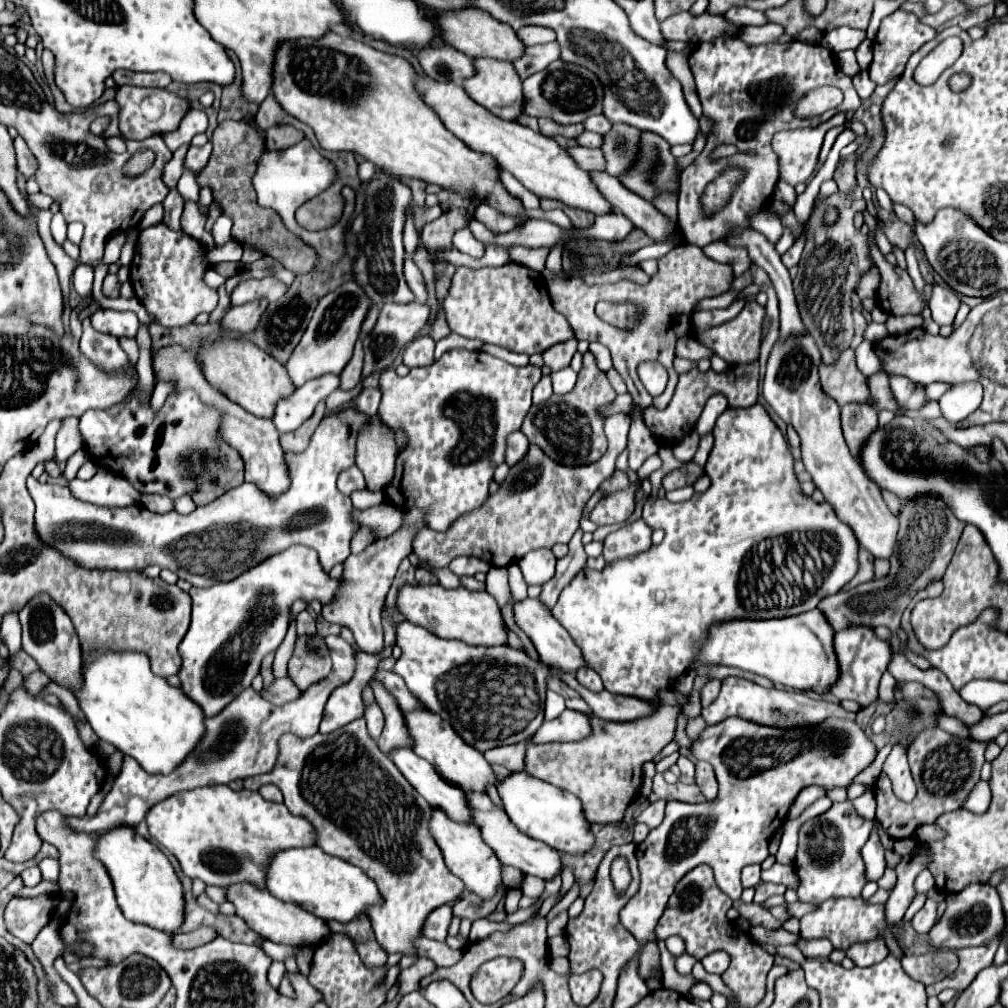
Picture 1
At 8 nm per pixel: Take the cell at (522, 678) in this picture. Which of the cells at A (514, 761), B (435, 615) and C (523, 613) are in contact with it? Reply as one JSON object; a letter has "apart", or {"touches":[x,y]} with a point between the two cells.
{"A":{"touches":[504,745]},"B":{"touches":[452,638]},"C":{"touches":[546,665]}}

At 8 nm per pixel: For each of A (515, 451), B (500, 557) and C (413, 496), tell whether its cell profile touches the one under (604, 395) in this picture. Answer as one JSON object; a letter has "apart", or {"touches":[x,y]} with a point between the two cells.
{"A":{"touches":[525,436]},"B":{"touches":[579,465]},"C":{"touches":[524,417]}}

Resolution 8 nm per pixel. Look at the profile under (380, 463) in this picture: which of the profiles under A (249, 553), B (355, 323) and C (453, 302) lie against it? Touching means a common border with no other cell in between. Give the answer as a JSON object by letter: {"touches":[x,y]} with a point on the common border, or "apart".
{"A":{"touches":[358,438]},"B":"apart","C":"apart"}

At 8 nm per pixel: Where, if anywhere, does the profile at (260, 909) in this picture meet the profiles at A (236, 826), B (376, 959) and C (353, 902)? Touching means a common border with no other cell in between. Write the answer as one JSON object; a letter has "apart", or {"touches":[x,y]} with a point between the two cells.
{"A":{"touches":[247,883]},"B":{"touches":[329,926]},"C":{"touches":[296,905]}}

